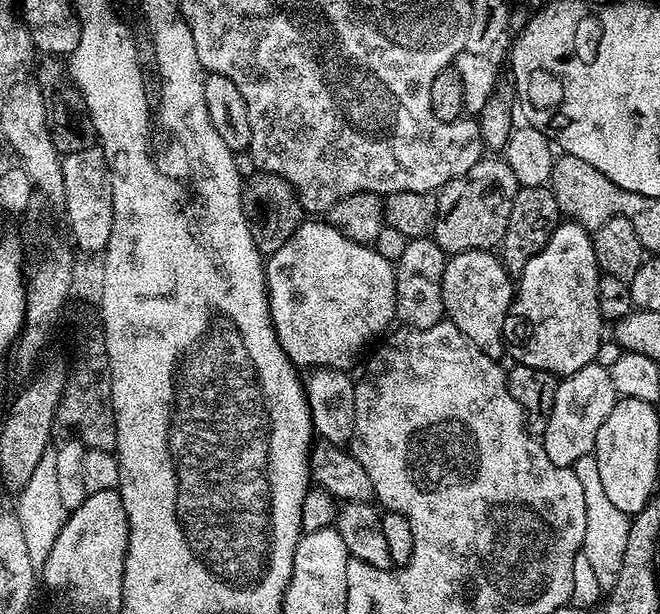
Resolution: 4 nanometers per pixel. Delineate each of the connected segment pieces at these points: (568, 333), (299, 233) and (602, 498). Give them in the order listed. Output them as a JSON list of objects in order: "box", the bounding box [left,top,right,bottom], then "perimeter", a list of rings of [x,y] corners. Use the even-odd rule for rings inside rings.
[{"box":[507,222,606,378],"perimeter":[[[561,222],[554,230],[550,242],[530,262],[526,262],[526,270],[518,278],[518,287],[510,309],[513,317],[520,321],[516,328],[524,335],[524,340],[509,339],[507,351],[512,352],[512,360],[517,364],[534,366],[538,370],[551,372],[557,378],[563,378],[593,363],[598,354],[601,341],[605,339],[606,321],[599,312],[599,280],[602,273],[594,258],[594,246],[590,232],[582,225],[573,222]]]},{"box":[267,221,396,371],"perimeter":[[[303,221],[282,248],[267,257],[268,306],[279,344],[298,368],[338,368],[349,371],[366,344],[391,327],[396,315],[396,274],[393,263],[371,245],[352,241],[327,221]]]},{"box":[578,455,630,594],"perimeter":[[[595,455],[578,458],[580,461],[580,476],[578,482],[582,484],[582,495],[586,498],[586,532],[582,560],[588,563],[596,584],[604,594],[611,592],[614,582],[618,582],[618,570],[622,570],[622,554],[626,550],[626,534],[630,518],[616,509],[606,498],[606,490],[602,490],[602,478],[598,478],[598,462]]]}]

